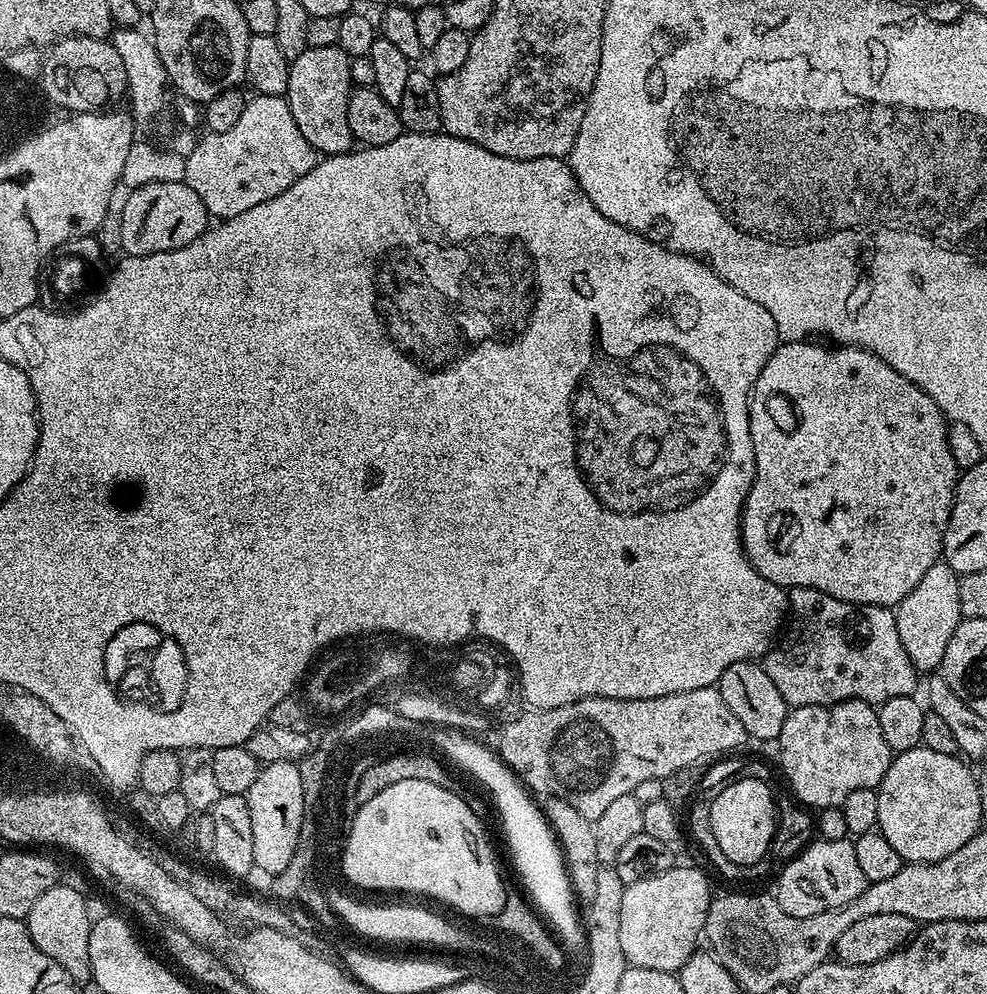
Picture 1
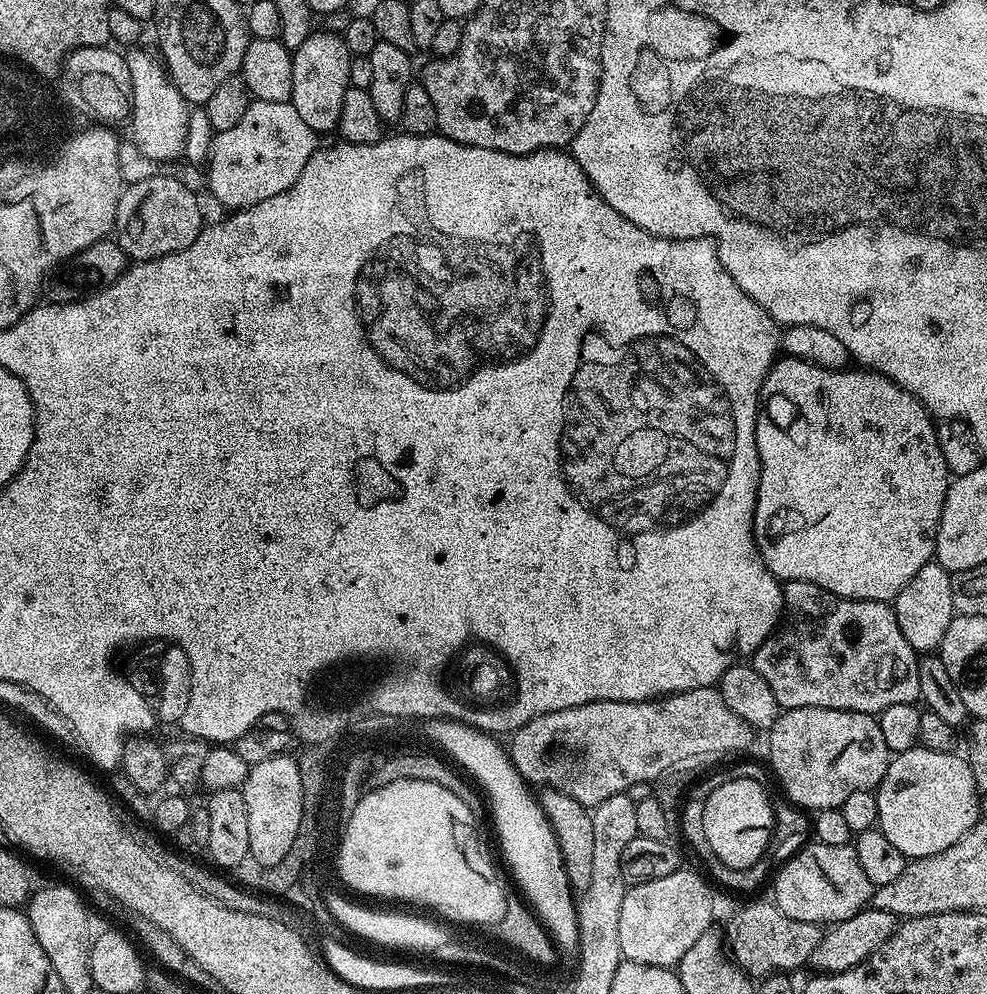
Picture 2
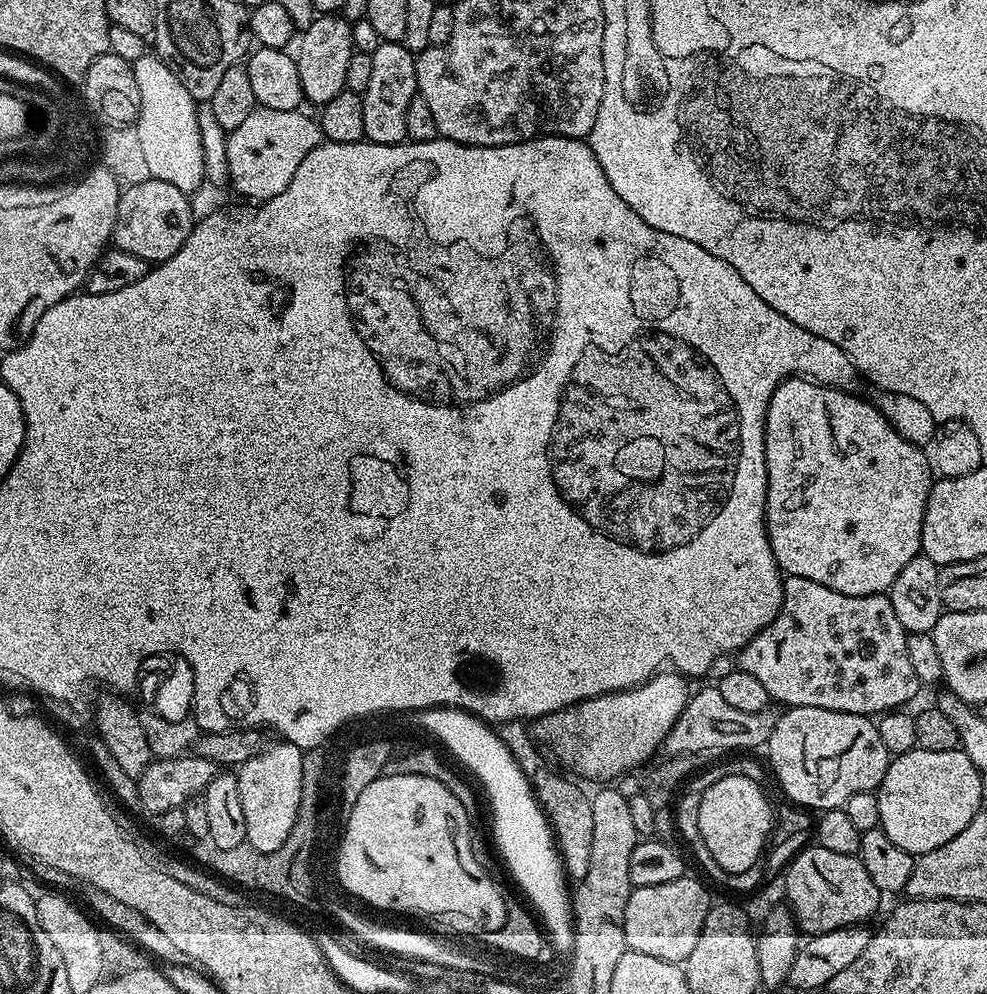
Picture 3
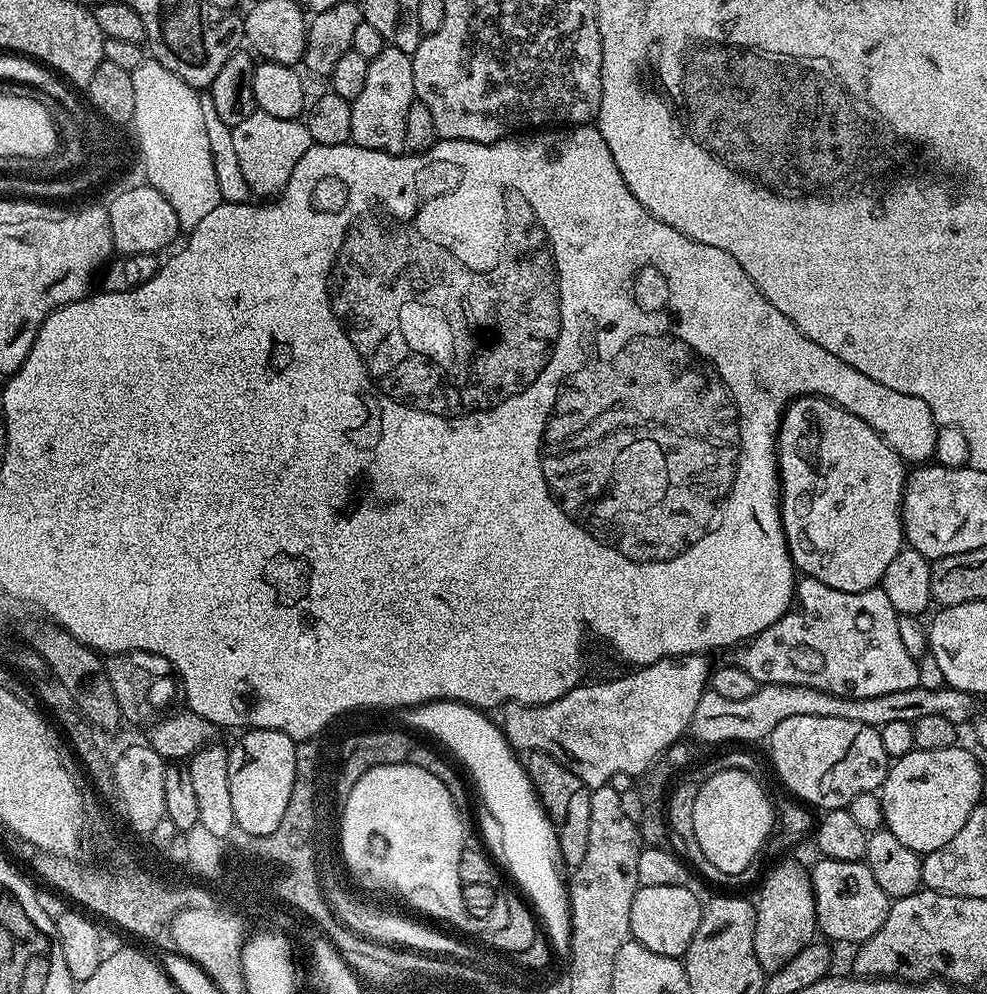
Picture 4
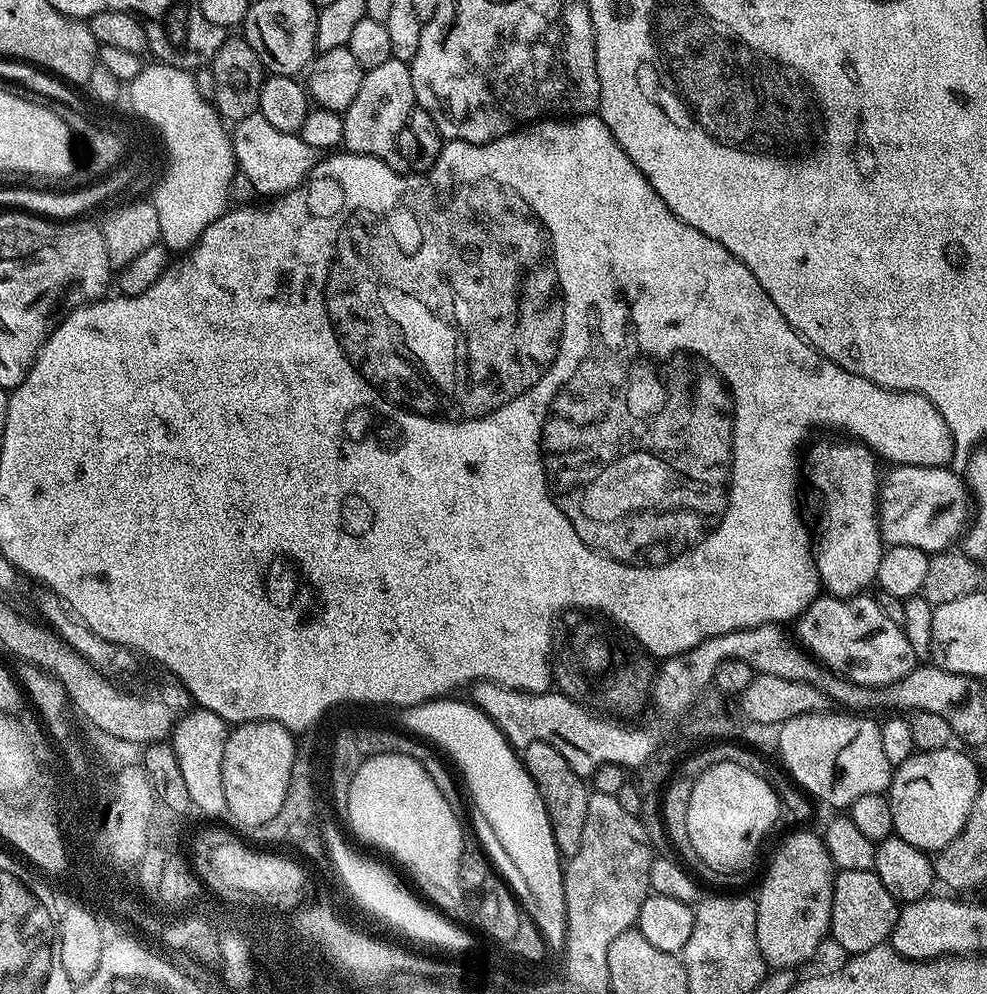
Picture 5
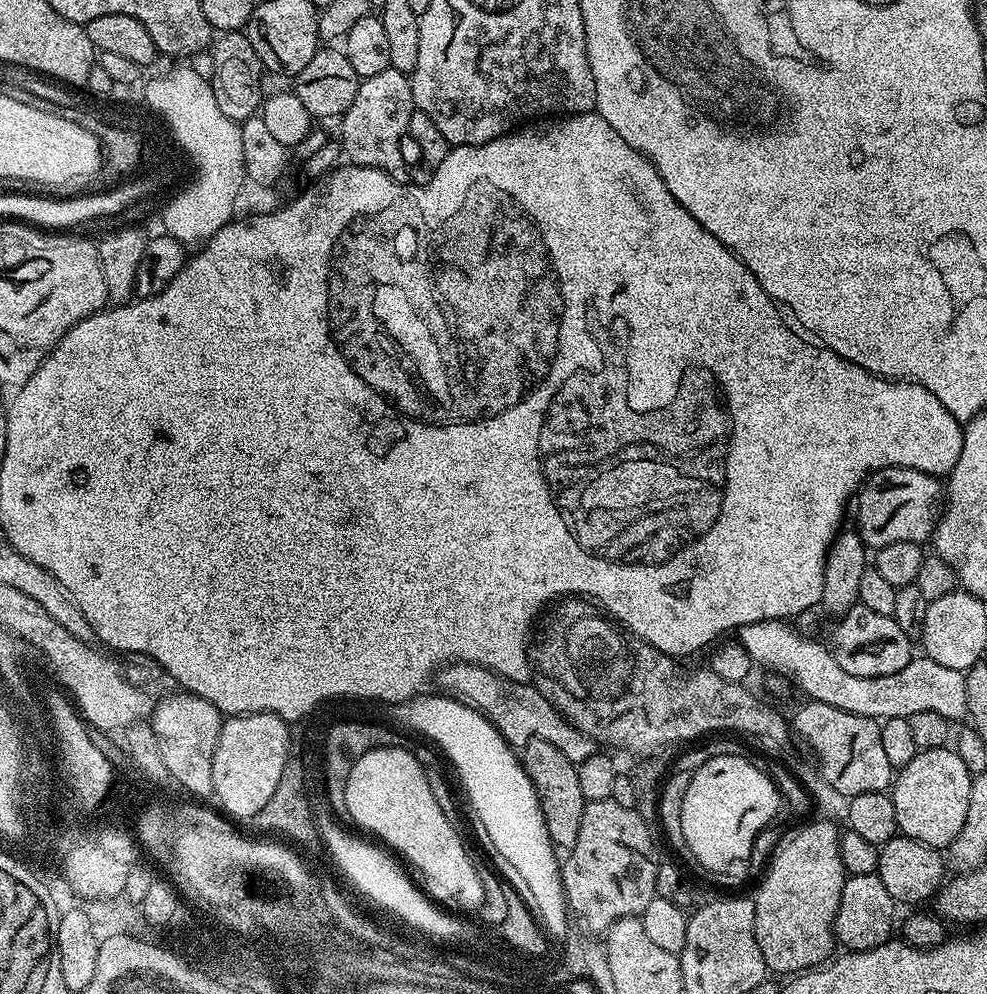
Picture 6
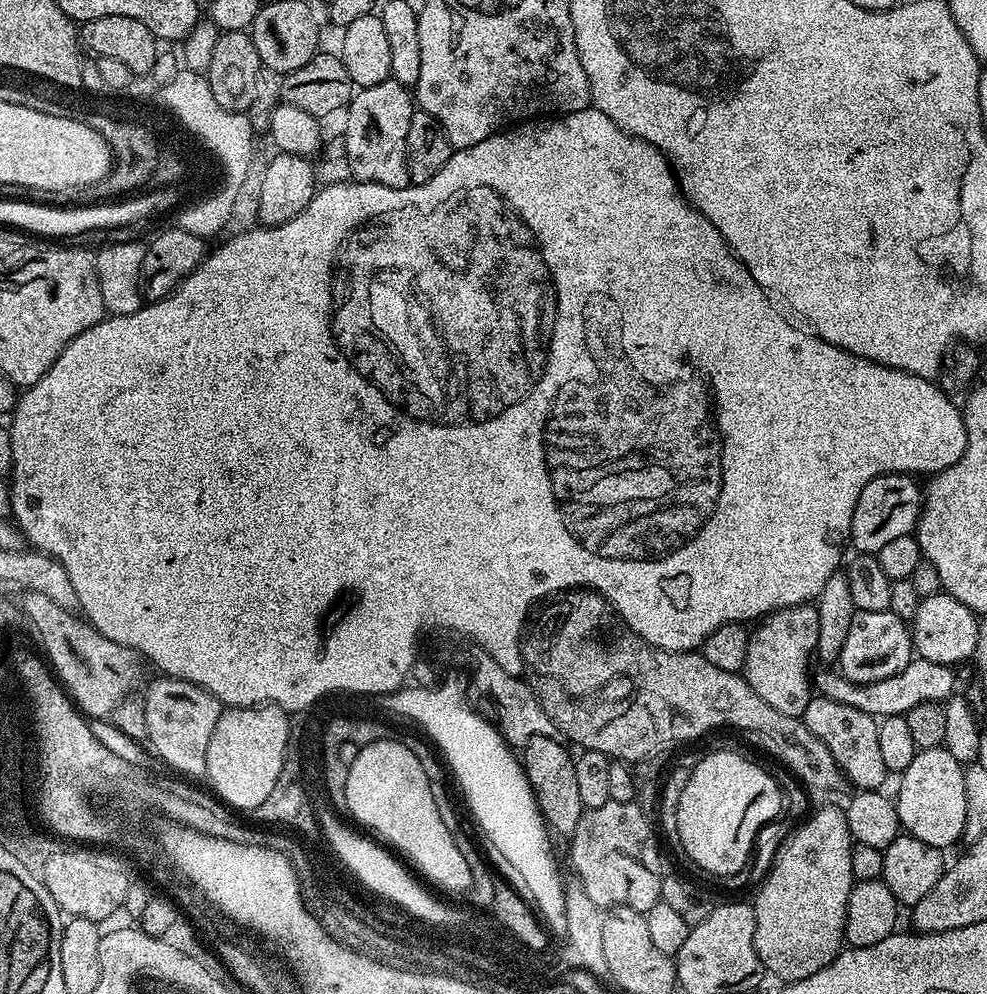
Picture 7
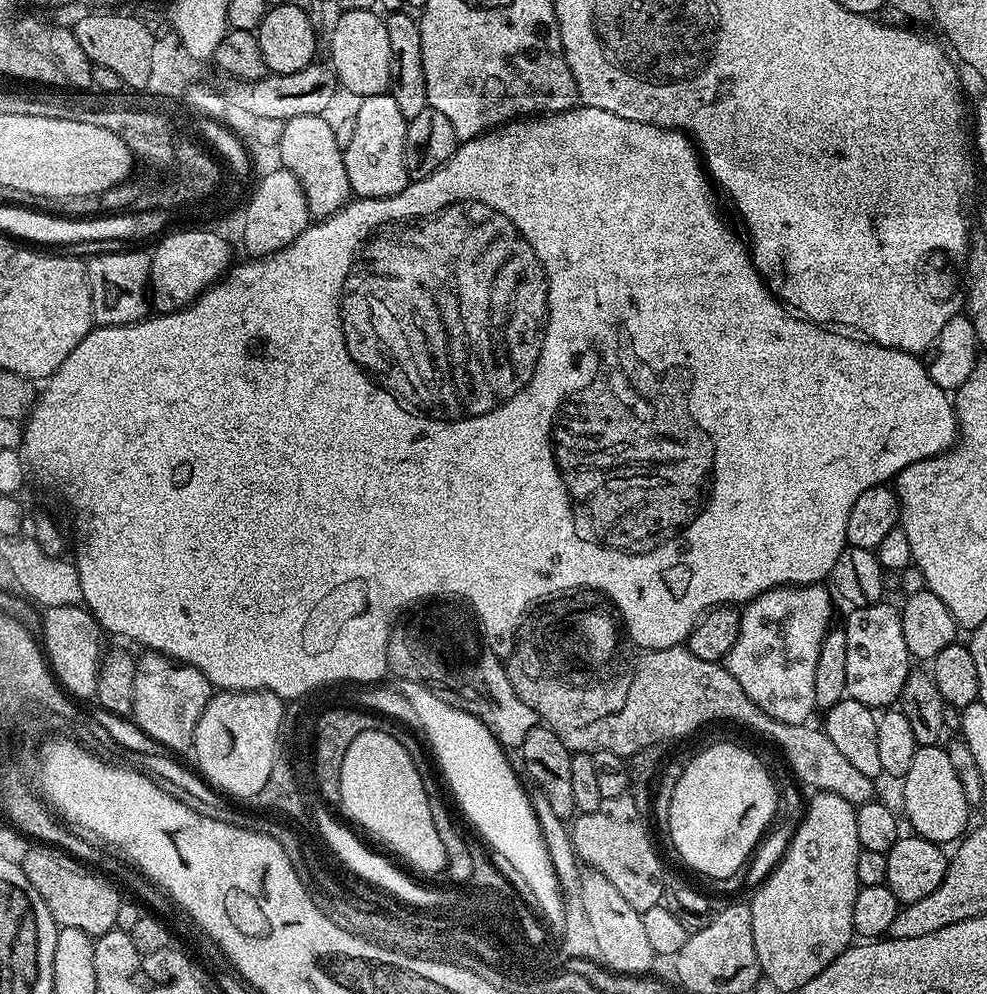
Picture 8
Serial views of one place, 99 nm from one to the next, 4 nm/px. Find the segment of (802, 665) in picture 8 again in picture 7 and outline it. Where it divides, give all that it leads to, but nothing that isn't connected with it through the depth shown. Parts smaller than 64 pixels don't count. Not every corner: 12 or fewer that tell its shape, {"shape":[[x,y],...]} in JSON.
{"shape":[[811,603],[751,629],[742,675],[774,710],[803,717],[814,695]]}

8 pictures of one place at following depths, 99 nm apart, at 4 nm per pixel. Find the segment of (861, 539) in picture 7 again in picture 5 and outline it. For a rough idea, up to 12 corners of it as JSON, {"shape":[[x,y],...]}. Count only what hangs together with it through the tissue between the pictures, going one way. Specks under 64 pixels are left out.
{"shape":[[896,466],[880,485],[888,546],[951,549],[970,491],[951,467]]}

